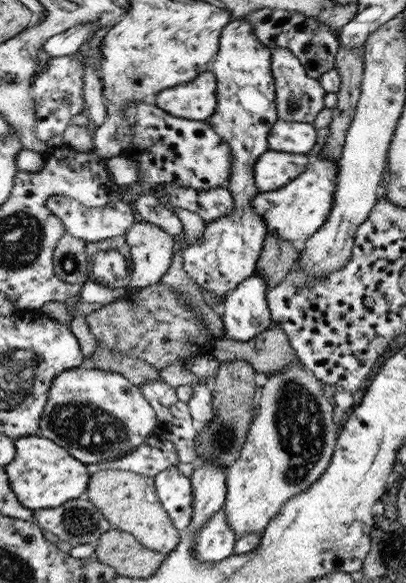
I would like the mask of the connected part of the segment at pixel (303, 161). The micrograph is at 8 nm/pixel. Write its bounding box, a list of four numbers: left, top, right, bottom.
[255,148,310,193]

